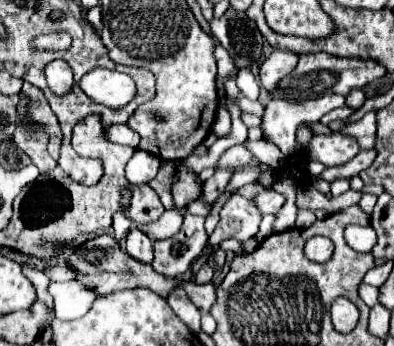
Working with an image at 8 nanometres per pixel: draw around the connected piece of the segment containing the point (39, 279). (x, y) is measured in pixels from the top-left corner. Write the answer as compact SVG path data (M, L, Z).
M23 265L23 275L33 283L33 287L37 289L37 297L43 299L49 307L53 305L53 297L45 291L47 285L49 285L49 279L39 271L39 269L33 269L31 265Z

